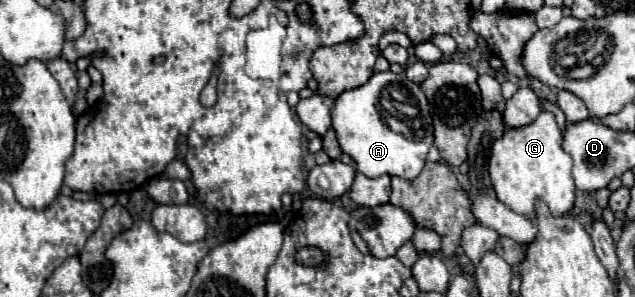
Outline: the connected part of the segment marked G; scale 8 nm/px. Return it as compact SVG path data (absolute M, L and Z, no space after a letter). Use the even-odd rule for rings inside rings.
M542 111L528 127L512 129L504 133L500 141L494 141L490 155L490 179L496 197L520 215L536 217L536 201L544 201L554 217L562 217L572 209L572 157L562 149L562 131L558 129L552 113Z

